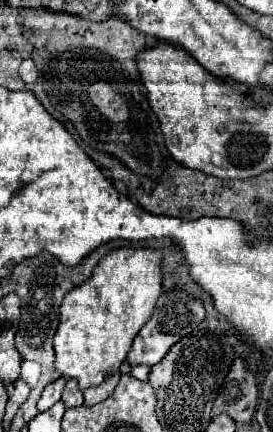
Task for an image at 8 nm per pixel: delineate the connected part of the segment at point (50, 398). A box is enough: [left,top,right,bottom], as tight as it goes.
[37,377,67,411]

